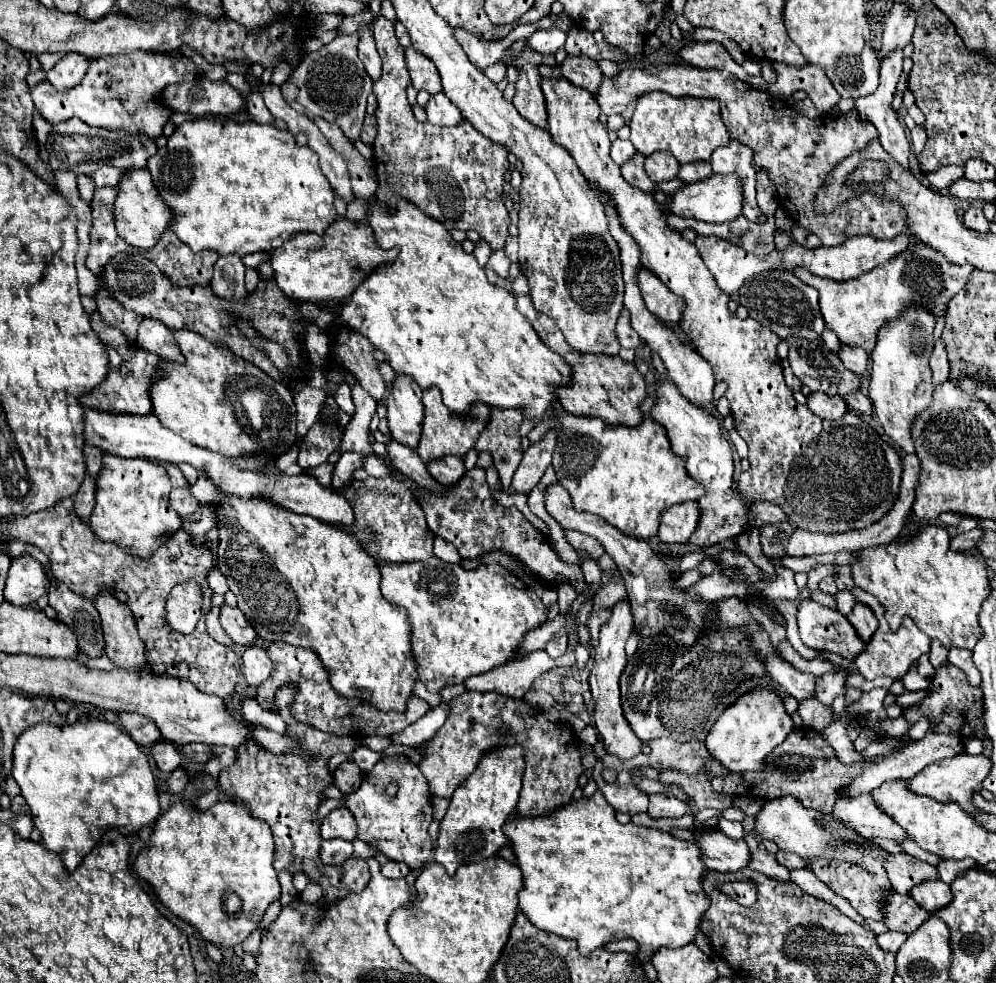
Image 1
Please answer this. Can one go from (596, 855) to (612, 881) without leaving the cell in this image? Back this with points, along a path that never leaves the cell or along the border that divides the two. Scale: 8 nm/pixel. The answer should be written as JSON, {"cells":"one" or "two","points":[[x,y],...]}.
{"cells":"one","points":[[602,867]]}

